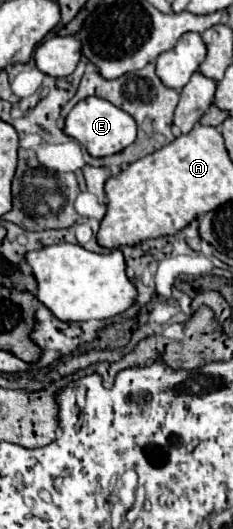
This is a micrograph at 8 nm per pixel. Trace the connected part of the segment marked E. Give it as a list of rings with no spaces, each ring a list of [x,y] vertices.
[[[88,97],[80,101],[66,117],[64,133],[72,139],[76,139],[92,157],[106,157],[120,153],[136,139],[136,121],[122,109],[114,107],[110,101],[100,97]]]

